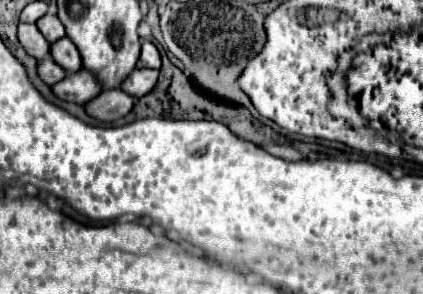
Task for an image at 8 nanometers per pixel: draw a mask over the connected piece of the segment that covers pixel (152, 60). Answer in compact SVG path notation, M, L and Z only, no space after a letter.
M150 41L142 43L142 53L140 53L140 59L138 59L136 67L160 69L160 53L158 53L158 49L156 49L154 43L150 43Z

